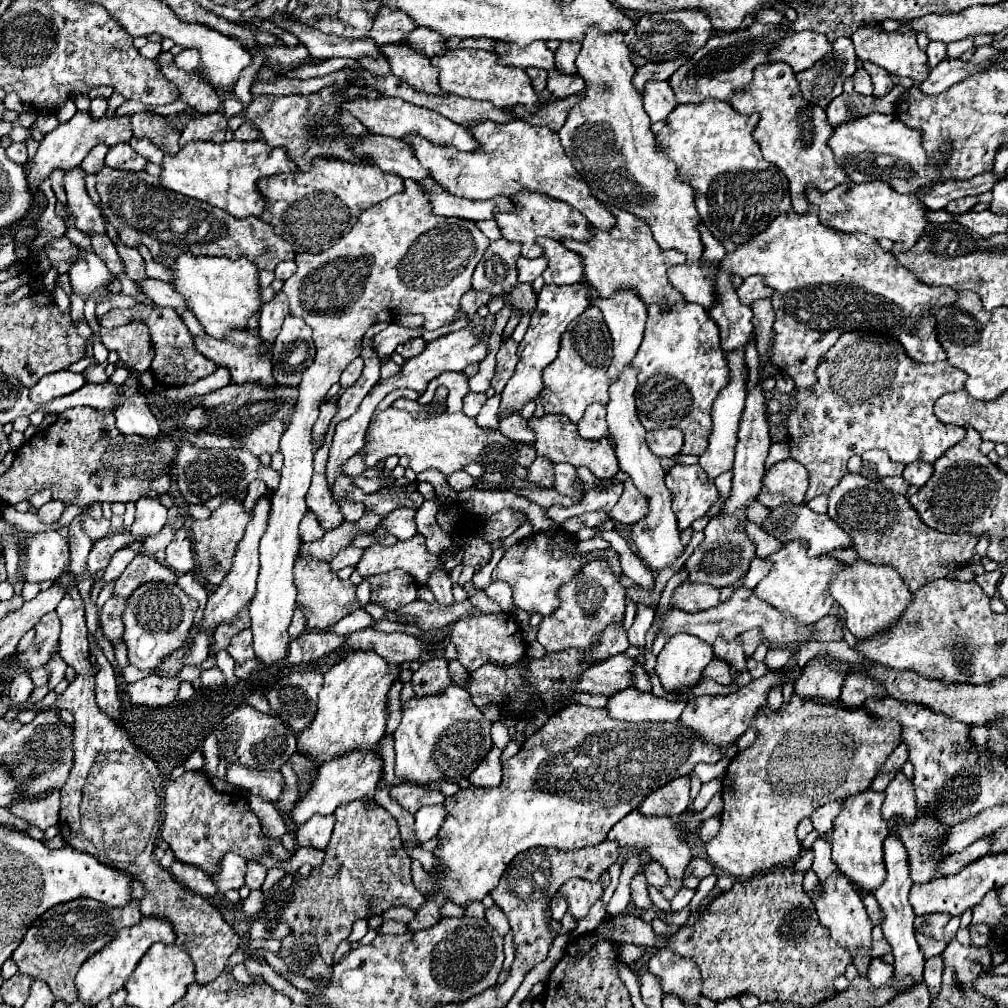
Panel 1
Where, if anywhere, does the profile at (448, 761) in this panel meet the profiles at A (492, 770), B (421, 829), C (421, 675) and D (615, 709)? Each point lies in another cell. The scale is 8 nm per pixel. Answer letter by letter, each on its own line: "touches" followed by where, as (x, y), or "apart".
A: touches (480, 761)
B: apart
C: touches (435, 694)
D: apart

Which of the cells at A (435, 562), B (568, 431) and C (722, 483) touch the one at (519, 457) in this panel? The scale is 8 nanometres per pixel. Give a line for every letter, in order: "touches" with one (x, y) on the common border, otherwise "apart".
A: apart
B: touches (535, 449)
C: apart

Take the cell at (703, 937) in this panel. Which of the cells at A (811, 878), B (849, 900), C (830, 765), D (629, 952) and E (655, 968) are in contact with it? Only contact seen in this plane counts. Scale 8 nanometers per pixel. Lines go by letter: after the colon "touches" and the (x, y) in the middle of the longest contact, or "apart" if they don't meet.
A: touches (804, 888)
B: touches (830, 931)
C: touches (761, 874)
D: touches (637, 945)
E: touches (686, 958)

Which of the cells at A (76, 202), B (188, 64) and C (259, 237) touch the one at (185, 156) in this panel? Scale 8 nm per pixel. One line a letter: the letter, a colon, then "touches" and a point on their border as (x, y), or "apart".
A: apart
B: apart
C: touches (206, 202)

